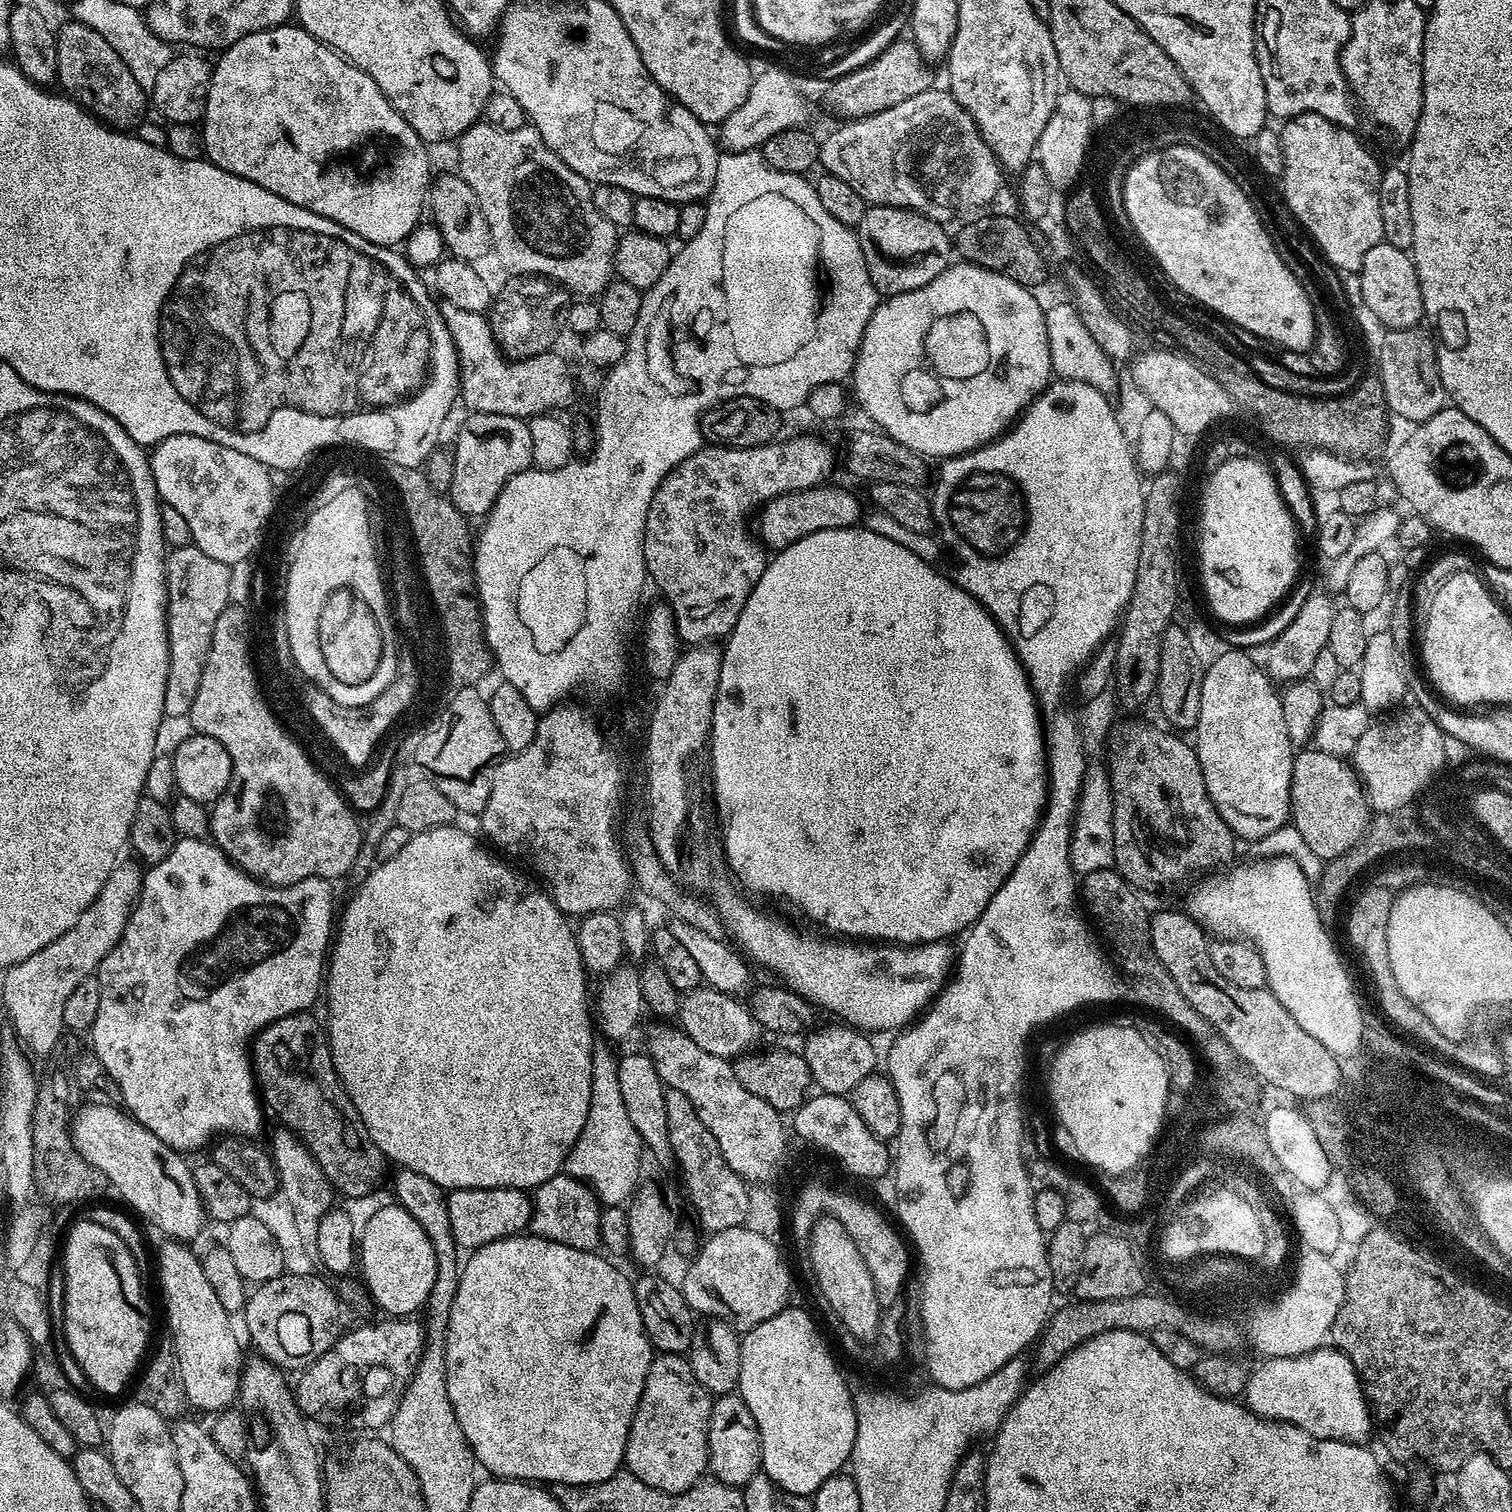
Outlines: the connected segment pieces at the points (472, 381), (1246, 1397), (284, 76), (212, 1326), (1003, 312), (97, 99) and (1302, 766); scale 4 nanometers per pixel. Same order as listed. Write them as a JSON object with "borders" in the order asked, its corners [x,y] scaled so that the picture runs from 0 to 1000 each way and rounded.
{"borders":[[[[294,200],[291,201],[291,207],[295,213],[295,218],[298,218],[298,224],[302,229],[304,240],[304,264],[310,273],[323,272],[333,275],[351,276],[364,273],[368,271],[368,269],[376,270],[380,266],[381,251],[376,247],[375,239],[368,233],[368,231],[363,231],[347,238],[337,238],[331,232],[330,227],[325,220],[323,210],[321,207],[305,205],[304,202]]],[[[874,890],[869,892],[868,894],[864,894],[861,897],[843,897],[835,900],[836,903],[831,908],[825,911],[821,921],[822,928],[825,933],[830,934],[831,937],[837,939],[843,939],[848,942],[854,942],[856,944],[861,945],[870,950],[871,952],[890,952],[892,955],[902,955],[904,950],[909,947],[909,937],[905,932],[905,927],[902,925],[902,919],[899,915],[899,911],[897,910],[893,898],[890,898],[888,894],[881,890]]],[[[195,15],[185,16],[183,19],[177,19],[173,21],[165,22],[157,28],[155,28],[151,32],[145,35],[146,40],[140,42],[140,51],[136,62],[136,70],[134,77],[134,89],[135,91],[135,103],[138,108],[149,112],[152,115],[157,115],[176,126],[179,128],[184,128],[189,134],[194,134],[194,136],[200,136],[213,144],[218,144],[218,147],[224,147],[229,152],[237,155],[237,157],[242,157],[242,160],[253,161],[255,163],[267,162],[271,155],[274,153],[278,147],[278,142],[281,142],[282,133],[284,124],[284,116],[283,116],[283,101],[284,96],[280,95],[276,89],[261,73],[261,70],[254,64],[253,60],[250,60],[250,54],[245,52],[237,44],[234,44],[221,32],[218,32],[210,25],[202,21],[202,19]]],[[[108,821],[106,825],[106,854],[108,856],[108,868],[111,870],[110,883],[115,885],[117,892],[116,907],[121,918],[124,928],[128,932],[145,935],[151,931],[155,923],[159,923],[159,905],[162,903],[162,897],[159,897],[159,886],[153,879],[154,871],[144,861],[144,858],[139,851],[136,845],[136,840],[132,837],[133,831],[126,828],[122,821]]],[[[632,173],[620,181],[618,187],[612,187],[612,189],[607,192],[583,198],[573,216],[569,231],[566,233],[566,241],[562,249],[562,259],[565,267],[566,265],[569,267],[569,271],[579,280],[577,281],[585,288],[597,292],[597,295],[608,299],[612,303],[635,302],[637,299],[643,299],[651,294],[655,294],[662,286],[670,282],[675,273],[693,256],[697,249],[694,239],[694,226],[692,226],[690,204],[683,196],[685,195],[681,191],[663,181],[648,177],[646,175]]],[[[46,15],[40,19],[36,19],[37,22],[37,38],[38,38],[38,44],[37,44],[37,52],[39,58],[44,63],[47,63],[50,68],[54,69],[58,74],[60,74],[64,79],[68,79],[73,85],[77,86],[87,86],[90,81],[96,79],[97,72],[97,61],[91,56],[91,52],[86,49],[85,44],[78,37],[77,34],[65,22],[64,20],[61,19],[58,17],[51,15]]],[[[865,496],[858,497],[854,503],[853,545],[861,552],[862,556],[869,562],[869,565],[878,570],[892,562],[892,558],[899,552],[902,548],[902,532],[891,502],[870,496],[862,497]]]]}

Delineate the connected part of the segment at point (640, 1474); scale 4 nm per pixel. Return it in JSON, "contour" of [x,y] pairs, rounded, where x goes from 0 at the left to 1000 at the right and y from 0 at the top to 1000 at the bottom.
{"contour":[[[437,896],[433,897],[427,909],[425,925],[418,938],[417,948],[413,960],[415,973],[419,974],[427,983],[433,983],[443,988],[451,988],[459,983],[466,976],[468,970],[468,941],[471,935],[472,924],[459,911],[459,906],[450,896]]]}

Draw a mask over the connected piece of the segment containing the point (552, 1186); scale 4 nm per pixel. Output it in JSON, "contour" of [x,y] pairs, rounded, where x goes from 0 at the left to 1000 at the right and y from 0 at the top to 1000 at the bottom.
{"contour":[[[371,776],[354,786],[352,795],[351,814],[362,820],[372,821],[378,825],[390,828],[397,825],[397,803],[398,797],[389,784],[380,778]]]}

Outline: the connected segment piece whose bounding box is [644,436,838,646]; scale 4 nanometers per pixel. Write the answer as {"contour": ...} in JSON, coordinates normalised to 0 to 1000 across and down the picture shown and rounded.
{"contour":[[[524,288],[522,291],[517,290],[515,292],[505,294],[501,296],[478,296],[476,295],[464,295],[459,300],[456,300],[456,303],[454,303],[448,308],[443,313],[440,313],[440,316],[435,321],[435,324],[433,327],[433,329],[430,332],[430,337],[427,343],[427,351],[426,351],[426,374],[428,380],[433,386],[437,388],[437,392],[441,400],[444,402],[445,410],[447,412],[447,418],[450,424],[453,427],[458,426],[470,426],[476,425],[483,418],[484,415],[488,411],[488,406],[491,406],[491,401],[493,401],[493,396],[496,396],[496,393],[499,390],[499,388],[501,385],[501,382],[504,382],[504,380],[507,377],[509,368],[505,368],[507,362],[505,359],[495,350],[495,341],[499,339],[501,337],[509,333],[512,329],[515,329],[517,327],[522,327],[523,325],[530,325],[534,323],[538,323],[546,319],[545,315],[548,315],[550,312],[550,309],[554,307],[554,302],[550,300],[550,296],[542,288]]]}

